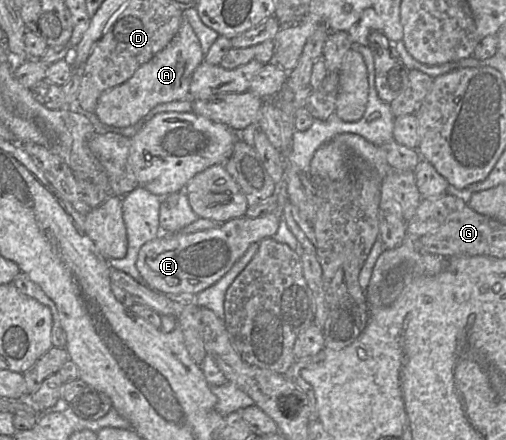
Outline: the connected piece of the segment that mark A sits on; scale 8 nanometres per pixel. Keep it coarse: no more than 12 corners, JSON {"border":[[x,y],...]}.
{"border":[[183,17],[164,49],[101,94],[105,125],[137,123],[159,104],[189,98],[203,61]]}

